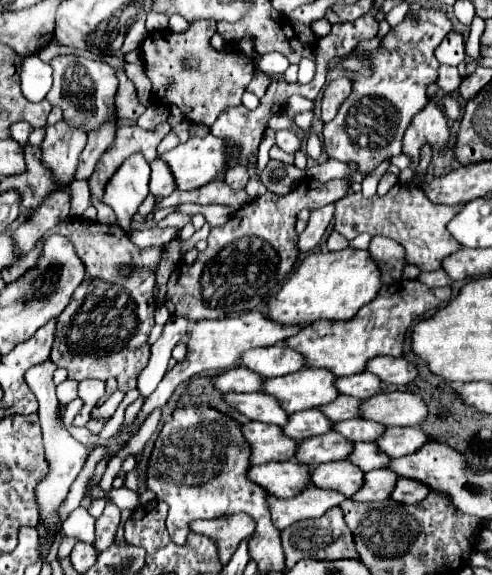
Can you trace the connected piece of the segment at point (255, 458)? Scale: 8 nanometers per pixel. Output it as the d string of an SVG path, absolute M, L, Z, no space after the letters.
M245 422L243 434L251 444L251 464L283 462L295 458L299 442L287 438L283 428L263 422Z

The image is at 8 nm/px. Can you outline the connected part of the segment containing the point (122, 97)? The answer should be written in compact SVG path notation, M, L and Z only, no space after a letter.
M119 70L117 72L117 78L119 78L119 90L117 90L117 96L115 96L115 106L117 106L119 118L129 120L129 122L135 122L145 112L147 106L139 102L137 92L135 92L135 86L125 76L125 72Z

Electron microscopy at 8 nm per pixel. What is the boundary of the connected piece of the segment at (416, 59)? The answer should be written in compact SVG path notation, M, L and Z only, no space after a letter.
M413 2L407 18L391 28L375 50L353 50L353 56L363 66L369 66L371 76L355 72L351 96L343 102L337 116L323 124L323 146L329 158L347 164L355 162L361 174L369 174L385 158L401 154L403 128L427 104L425 90L439 76L437 70L441 64L433 56L433 50L451 30L453 24L445 8L423 8L419 2Z

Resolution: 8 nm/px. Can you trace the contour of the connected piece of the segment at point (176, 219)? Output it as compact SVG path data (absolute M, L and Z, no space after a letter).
M172 213L161 220L161 222L157 224L157 226L161 228L173 226L182 229L186 224L190 223L191 220L192 216L184 215L181 213Z

